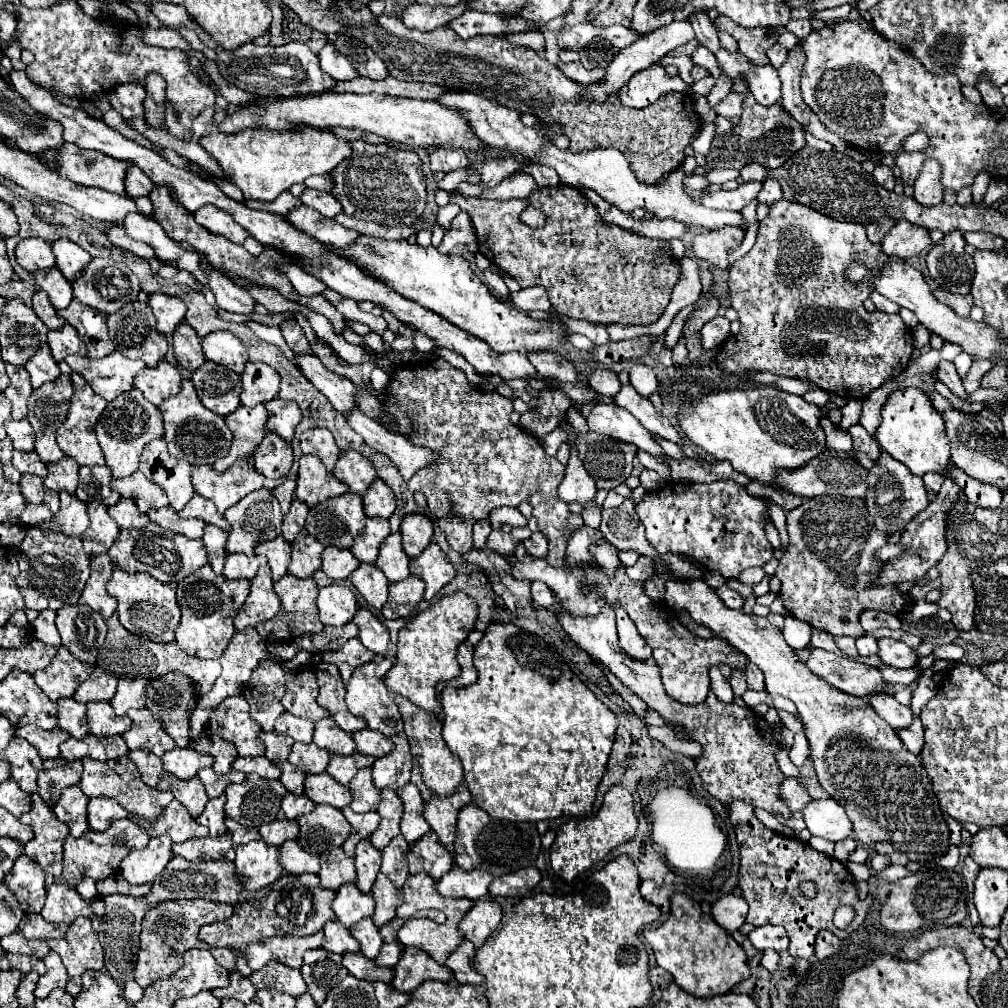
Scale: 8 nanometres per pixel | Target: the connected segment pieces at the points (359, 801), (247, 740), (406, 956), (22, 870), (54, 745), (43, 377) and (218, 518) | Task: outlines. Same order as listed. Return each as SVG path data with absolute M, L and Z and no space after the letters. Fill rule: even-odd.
M364 767L360 769L354 779L350 781L350 791L352 791L352 811L356 813L366 813L366 811L376 811L380 803L380 789L374 787L370 779L372 769Z
M242 695L224 699L210 715L208 731L236 745L240 757L264 753L264 743L258 739L260 725L248 715L248 701Z
M406 947L394 967L392 987L404 993L412 993L420 983L428 979L448 983L452 979L452 971L446 965L436 963L428 953L416 947Z
M20 855L4 883L12 889L12 893L16 895L26 913L40 913L46 889L44 871L40 869L40 865L36 865L36 861L30 861L28 857Z
M36 725L18 727L16 729L16 735L18 737L24 737L28 743L32 743L40 751L40 757L42 759L56 759L60 755L60 743L70 737L60 727L54 727L50 731L44 731L44 729L36 727Z
M46 343L28 359L28 363L24 367L32 377L32 387L34 389L44 385L46 381L54 381L60 375L58 363L54 361L54 357L50 353L50 347Z
M194 495L186 505L184 509L178 511L180 517L188 519L188 517L198 517L198 519L204 519L206 523L212 523L216 527L222 527L222 529L230 529L230 523L224 519L224 515L220 515L216 511L216 505L210 501L210 499L204 499L202 495Z

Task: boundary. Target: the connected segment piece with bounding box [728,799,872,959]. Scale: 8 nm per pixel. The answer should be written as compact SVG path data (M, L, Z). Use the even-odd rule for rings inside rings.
M736 799L728 809L730 821L734 825L738 845L740 845L740 891L746 903L750 905L746 921L754 927L760 925L780 925L788 931L790 937L790 949L788 953L792 957L812 957L814 955L814 939L820 929L830 929L840 939L846 939L854 929L862 925L866 919L872 897L866 899L858 897L856 879L850 875L850 871L836 861L834 857L822 855L816 849L810 847L810 843L802 843L798 839L782 837L778 833L768 831L758 817L754 815L754 805ZM802 881L812 881L816 885L816 897L806 899L800 891ZM840 905L852 905L856 909L854 921L846 929L838 929L832 923L834 911Z

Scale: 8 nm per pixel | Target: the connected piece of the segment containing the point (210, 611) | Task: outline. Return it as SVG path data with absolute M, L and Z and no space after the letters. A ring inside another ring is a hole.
M204 565L196 573L188 575L178 587L178 605L182 609L180 627L176 629L178 647L200 659L220 659L228 641L234 635L234 617L240 605L246 601L250 593L248 579L228 579L224 575L216 575L210 565Z

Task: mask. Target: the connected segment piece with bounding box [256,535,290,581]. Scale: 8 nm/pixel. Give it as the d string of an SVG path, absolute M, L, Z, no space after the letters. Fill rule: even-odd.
M278 535L272 541L258 543L256 553L262 553L262 555L268 557L268 565L272 569L274 581L278 581L286 573L286 569L290 565L290 543L282 535Z

